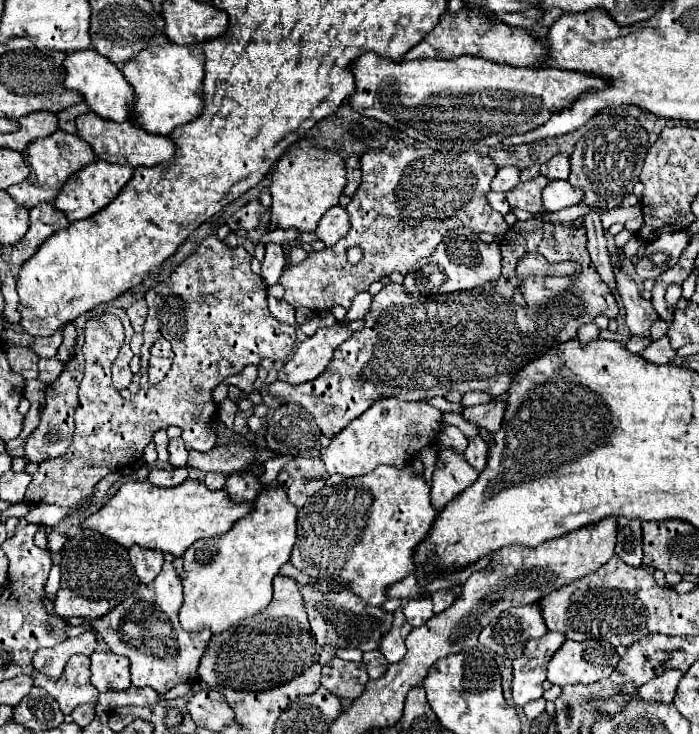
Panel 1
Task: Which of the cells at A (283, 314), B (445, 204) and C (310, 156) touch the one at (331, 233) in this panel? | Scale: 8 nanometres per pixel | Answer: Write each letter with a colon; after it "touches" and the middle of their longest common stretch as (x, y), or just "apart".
A: apart
B: touches (347, 230)
C: touches (323, 216)

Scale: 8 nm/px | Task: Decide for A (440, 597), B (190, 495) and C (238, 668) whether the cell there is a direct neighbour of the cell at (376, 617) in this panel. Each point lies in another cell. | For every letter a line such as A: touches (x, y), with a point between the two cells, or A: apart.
A: apart
B: apart
C: touches (307, 618)

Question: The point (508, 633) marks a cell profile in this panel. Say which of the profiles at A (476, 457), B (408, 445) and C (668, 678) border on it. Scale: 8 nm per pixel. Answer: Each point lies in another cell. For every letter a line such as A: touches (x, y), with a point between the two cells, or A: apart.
A: apart
B: apart
C: apart

